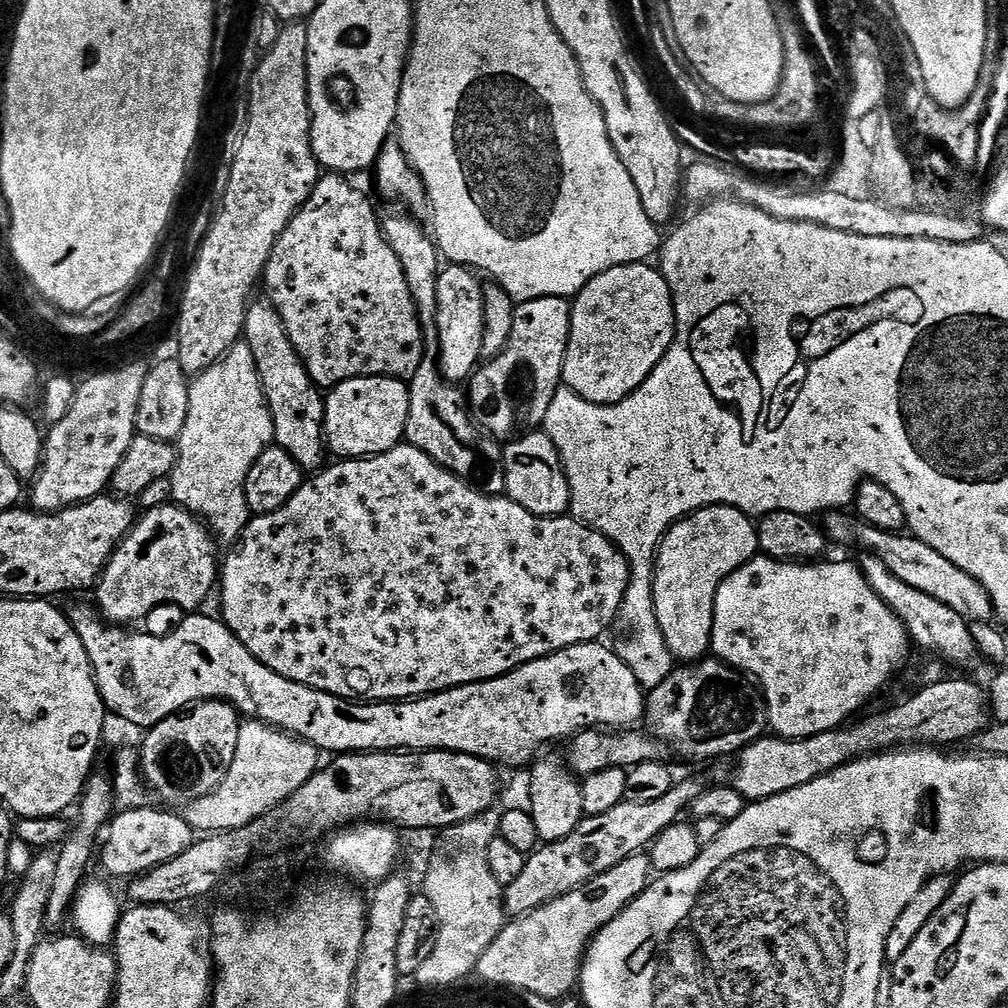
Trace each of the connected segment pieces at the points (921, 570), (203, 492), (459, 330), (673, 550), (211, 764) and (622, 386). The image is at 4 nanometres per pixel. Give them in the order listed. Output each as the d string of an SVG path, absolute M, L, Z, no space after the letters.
M832 510L823 517L822 527L827 539L836 544L853 544L864 554L871 554L882 558L890 571L906 586L914 586L914 590L922 590L922 594L930 594L930 598L938 598L938 602L946 602L958 614L962 614L964 619L971 621L991 621L994 616L992 607L992 595L981 586L966 570L958 570L950 558L942 558L938 550L926 546L926 542L917 540L911 534L897 534L878 530L870 526L865 520L860 519L855 514L849 514L844 510Z
M238 342L228 353L222 357L214 366L210 366L206 371L201 372L188 385L188 413L186 414L186 426L182 426L182 434L178 441L176 449L176 464L172 467L172 500L179 504L182 508L187 508L190 512L199 514L206 521L208 531L212 533L217 545L224 544L235 545L240 537L244 534L244 528L250 519L248 511L248 503L246 502L246 494L244 493L244 483L250 474L250 466L254 466L257 458L264 453L265 450L273 443L274 440L274 422L272 415L268 409L268 404L264 400L264 391L260 385L258 378L258 370L254 362L254 354L250 354L250 346L243 342Z
M449 263L440 269L436 329L440 339L438 363L446 380L467 381L482 360L484 290L479 278L481 279L473 269L462 264Z
M709 504L677 520L656 553L654 610L673 657L695 662L709 655L714 626L714 602L720 583L760 552L753 517L725 504Z
M201 700L199 704L193 704L191 708L147 729L145 736L148 737L144 740L144 748L142 747L142 775L149 789L155 795L157 792L168 806L180 806L189 800L212 795L224 781L228 767L234 762L234 750L238 746L241 723L241 713L237 712L233 704L224 700Z
M651 263L623 264L598 274L571 301L572 317L570 334L564 359L563 383L571 392L577 392L583 400L595 404L617 404L624 400L662 362L666 350L676 337L676 307L672 291L663 271L651 268Z

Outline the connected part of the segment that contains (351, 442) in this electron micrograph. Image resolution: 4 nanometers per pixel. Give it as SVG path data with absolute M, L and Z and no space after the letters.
M359 376L337 384L324 402L324 438L340 458L363 458L388 452L405 439L410 414L408 384L395 376Z

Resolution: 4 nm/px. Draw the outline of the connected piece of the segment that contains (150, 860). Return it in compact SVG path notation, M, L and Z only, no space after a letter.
M155 806L147 808L130 808L121 811L119 815L111 821L110 827L106 832L106 840L108 836L108 845L104 848L104 868L112 876L128 876L135 877L141 872L147 872L150 868L156 868L160 864L170 862L174 858L178 858L178 854L182 854L194 842L194 833L192 828L186 823L183 815L174 813L172 810L164 810L168 812L159 812Z

